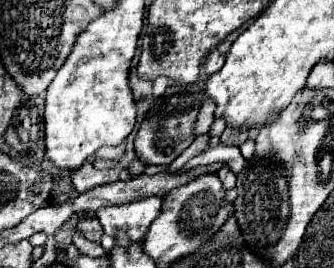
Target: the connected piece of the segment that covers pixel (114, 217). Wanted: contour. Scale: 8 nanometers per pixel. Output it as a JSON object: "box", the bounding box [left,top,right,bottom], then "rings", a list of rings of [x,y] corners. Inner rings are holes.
{"box":[96,195,164,241],"rings":[[[154,195],[118,207],[102,207],[96,211],[96,217],[102,223],[106,235],[116,237],[122,231],[130,241],[142,241],[150,223],[162,213],[162,205],[164,199]]]}

